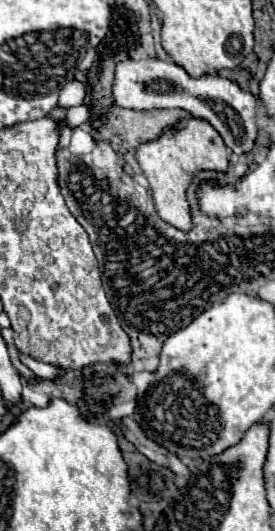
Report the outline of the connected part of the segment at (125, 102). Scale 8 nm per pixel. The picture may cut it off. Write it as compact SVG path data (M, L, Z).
M143 58L143 60L123 60L115 68L113 80L113 102L121 108L131 110L151 110L151 108L181 108L191 116L209 120L211 126L223 136L231 152L241 154L253 148L257 140L257 98L245 92L237 82L227 80L219 74L203 74L199 78L189 78L185 68L171 60Z

